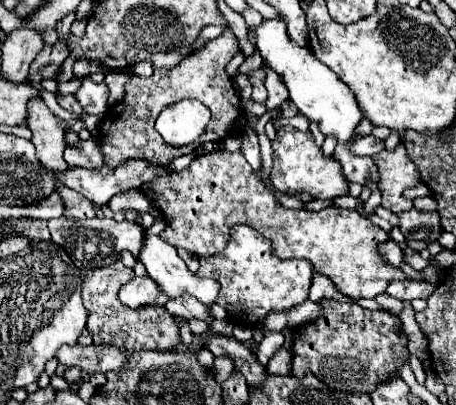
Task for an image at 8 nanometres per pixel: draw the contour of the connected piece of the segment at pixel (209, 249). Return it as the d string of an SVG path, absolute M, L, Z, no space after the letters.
M216 150L206 156L196 156L188 168L168 174L162 178L154 178L146 182L140 192L150 198L156 208L162 212L166 230L160 234L166 242L170 242L176 248L186 248L188 252L196 256L214 256L222 252L230 240L230 228L236 224L246 224L250 228L256 228L260 234L272 240L274 252L280 258L306 258L314 264L314 270L320 274L326 274L334 286L350 296L350 298L374 299L378 294L386 290L386 286L392 280L410 280L400 268L390 266L380 258L378 246L382 242L388 242L390 236L380 228L374 226L368 218L358 214L356 210L340 210L340 208L324 208L320 212L308 212L308 210L290 210L284 208L274 194L266 188L266 184L254 174L252 166L246 162L246 158L240 152L222 152Z

